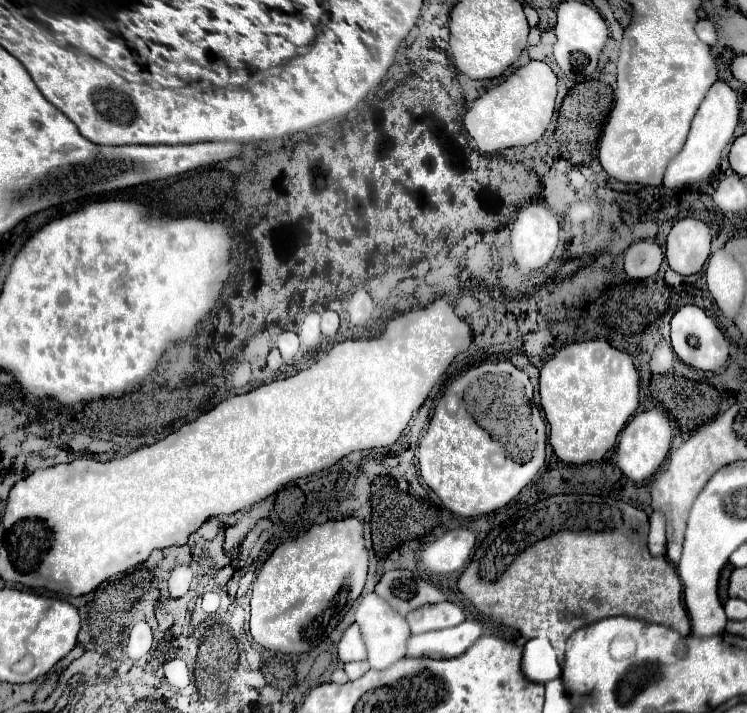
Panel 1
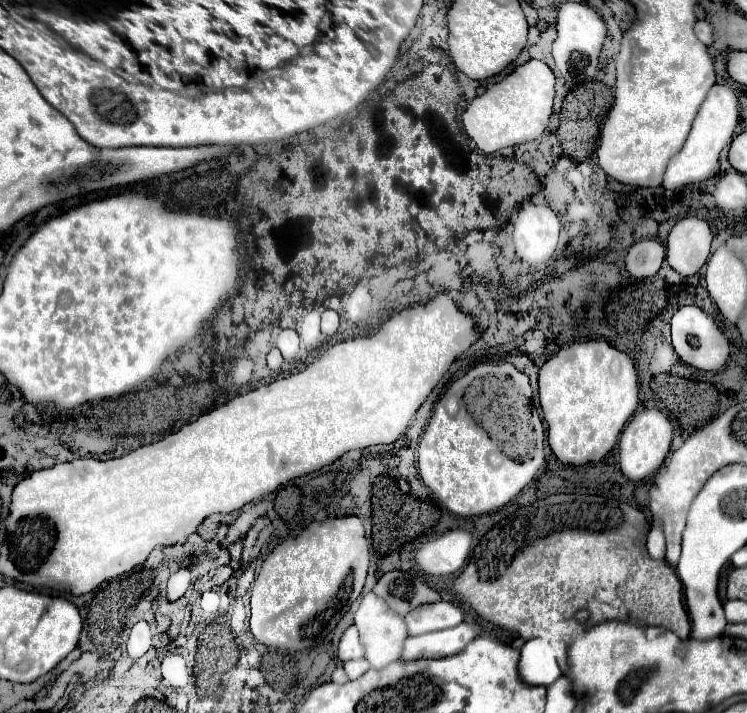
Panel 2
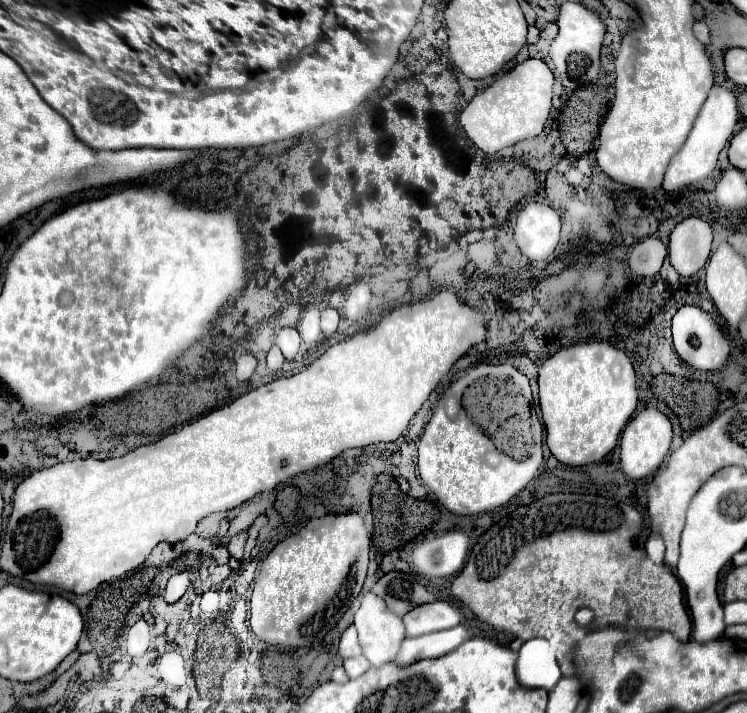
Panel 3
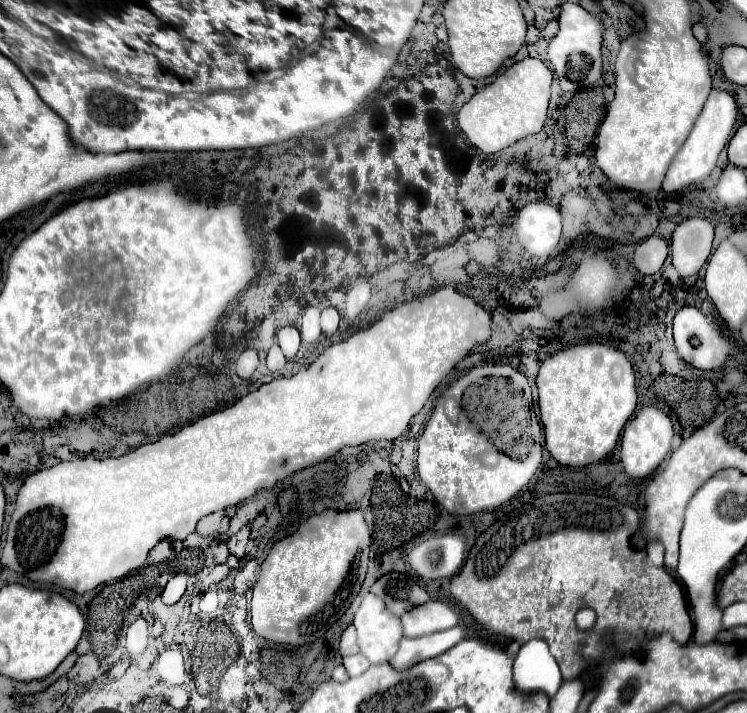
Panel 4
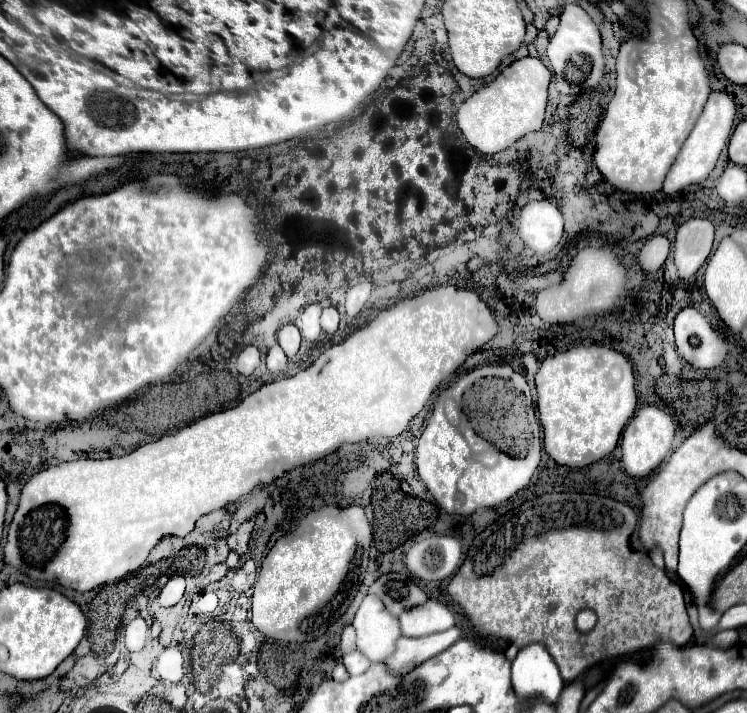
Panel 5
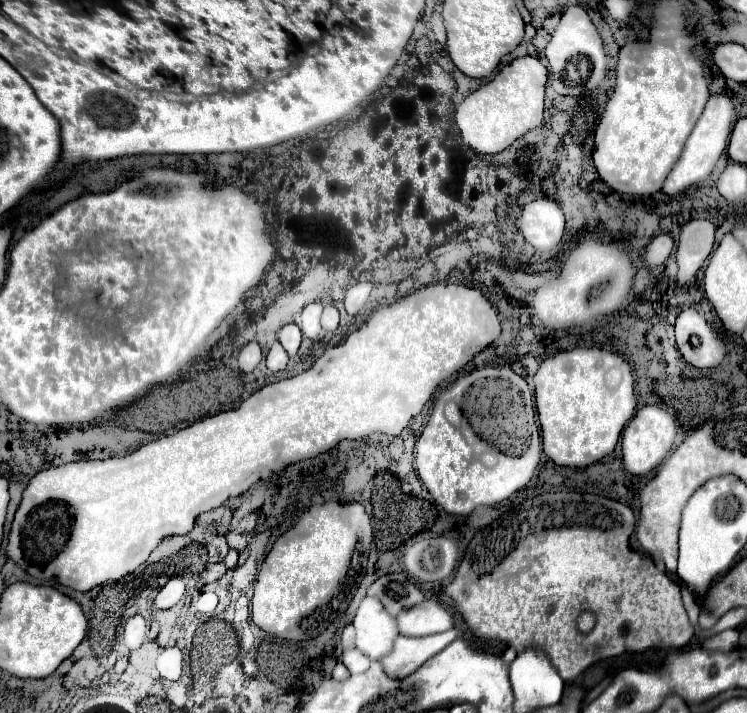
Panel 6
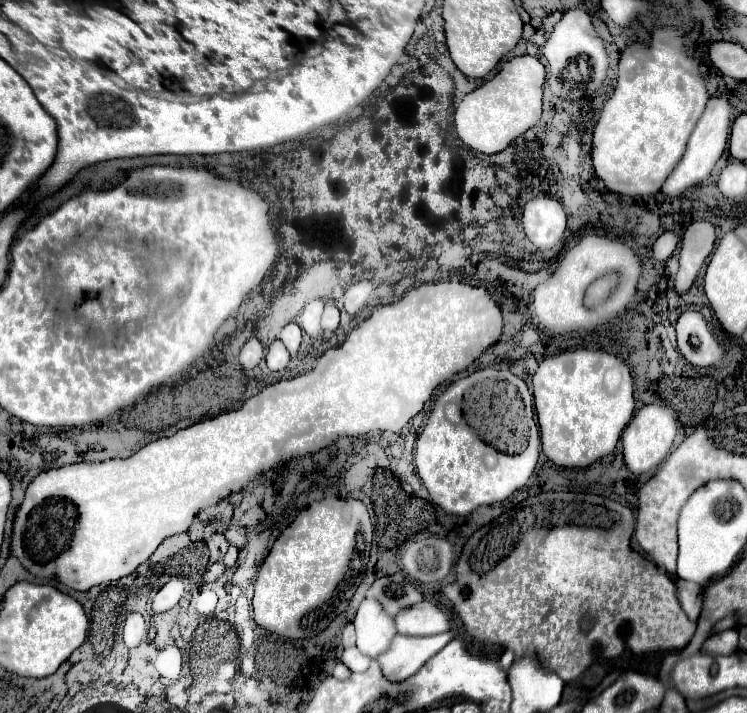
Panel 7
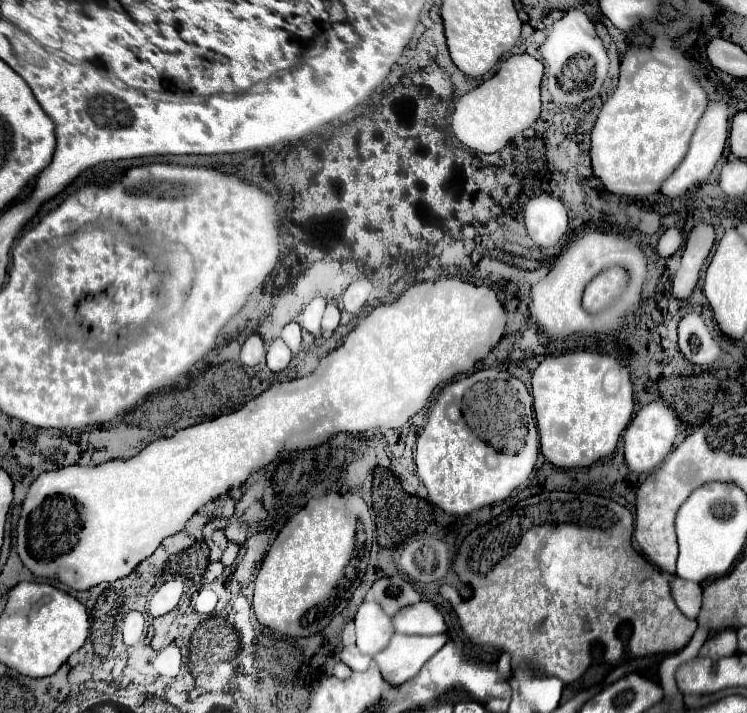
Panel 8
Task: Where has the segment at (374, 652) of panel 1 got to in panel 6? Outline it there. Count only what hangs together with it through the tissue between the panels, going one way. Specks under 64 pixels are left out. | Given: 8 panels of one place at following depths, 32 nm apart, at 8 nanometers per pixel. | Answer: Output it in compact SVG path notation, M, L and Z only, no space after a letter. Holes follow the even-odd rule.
M368 596L360 602L354 618L356 626L356 648L370 660L380 660L392 650L398 636L396 618L390 616L380 600Z

